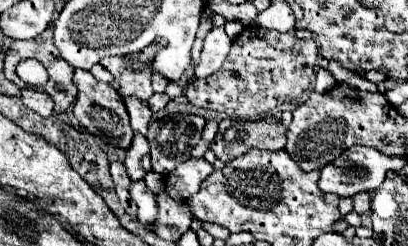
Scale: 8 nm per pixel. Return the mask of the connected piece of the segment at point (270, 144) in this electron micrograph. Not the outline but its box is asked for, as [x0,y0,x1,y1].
[210,111,292,163]

